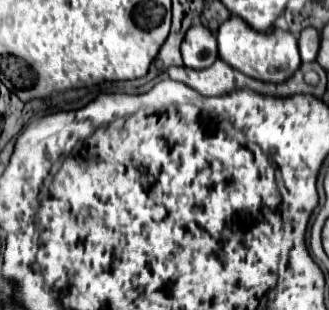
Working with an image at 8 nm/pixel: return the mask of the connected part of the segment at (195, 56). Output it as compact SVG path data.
M192 26L182 42L182 58L184 66L190 66L192 70L202 70L206 66L212 66L218 58L214 34L204 26Z

